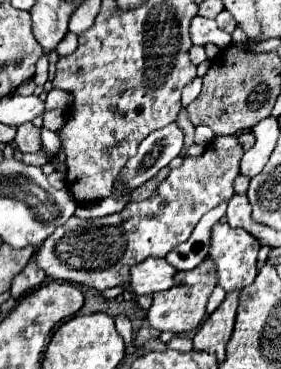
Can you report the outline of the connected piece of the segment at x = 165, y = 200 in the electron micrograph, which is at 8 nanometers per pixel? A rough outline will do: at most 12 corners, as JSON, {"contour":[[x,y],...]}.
{"contour":[[215,137],[149,199],[73,215],[35,251],[97,291],[165,257],[235,195],[243,145]]}

